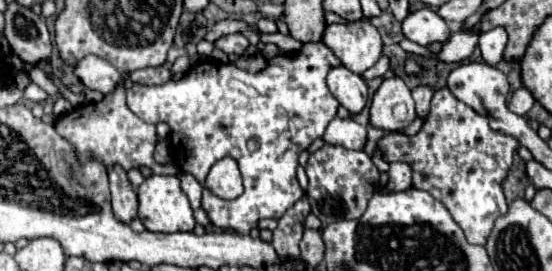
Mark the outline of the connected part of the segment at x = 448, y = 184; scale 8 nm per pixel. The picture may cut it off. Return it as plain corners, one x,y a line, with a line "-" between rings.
448,87
436,91
428,119
416,135
388,133
378,141
378,147
384,161
400,161
412,167
412,187
436,195
450,209
468,243
484,245
496,217
508,211
502,181
512,167
520,143
510,135
494,131
488,115
480,115
458,101

